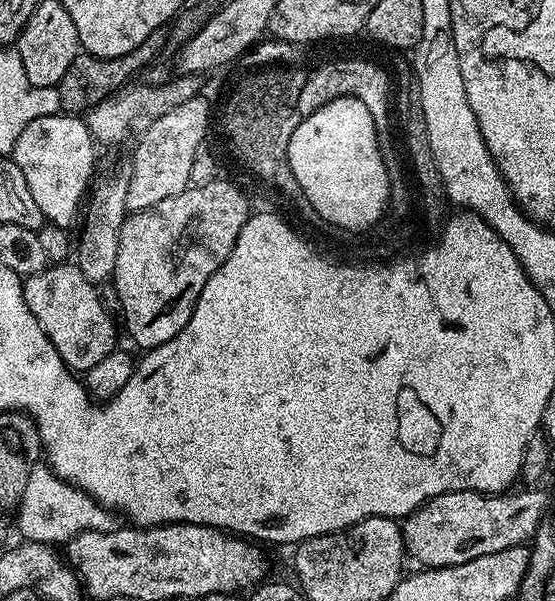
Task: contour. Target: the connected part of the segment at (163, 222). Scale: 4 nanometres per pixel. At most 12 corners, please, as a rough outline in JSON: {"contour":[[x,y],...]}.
{"contour":[[226,177],[119,231],[115,295],[143,349],[189,321],[253,207]]}

